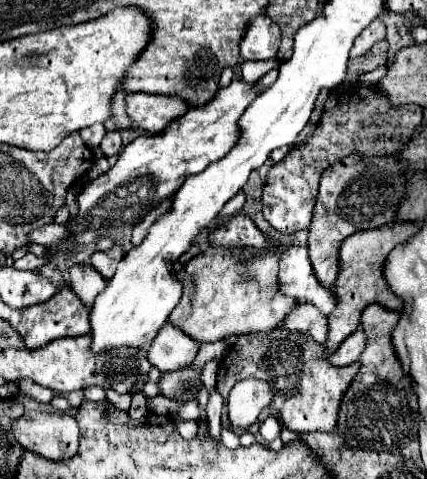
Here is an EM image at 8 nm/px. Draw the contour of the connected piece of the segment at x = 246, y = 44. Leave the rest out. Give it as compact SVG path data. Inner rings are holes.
M257 16L241 40L241 56L245 60L269 60L277 56L281 42L279 26L269 16Z

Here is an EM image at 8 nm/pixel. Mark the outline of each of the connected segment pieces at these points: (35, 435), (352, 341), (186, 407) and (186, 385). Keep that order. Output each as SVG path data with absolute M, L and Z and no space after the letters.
M25 412L13 422L17 442L49 460L67 460L79 448L79 428L73 416L57 412Z
M357 328L347 340L343 340L343 344L329 356L329 362L333 366L347 366L359 360L363 348L365 348L365 340L367 336L363 336L363 330Z
M195 402L195 404L183 404L183 406L179 408L179 412L177 412L177 414L179 414L181 418L187 418L187 420L197 420L199 412L201 412L199 402Z
M189 366L183 370L165 372L159 382L159 388L161 388L161 396L181 400L181 402L191 402L197 398L195 386L199 384L201 384L201 374Z

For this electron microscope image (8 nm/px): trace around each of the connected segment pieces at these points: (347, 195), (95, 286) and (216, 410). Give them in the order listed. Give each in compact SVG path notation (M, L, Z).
M395 152L373 158L359 158L359 154L351 154L323 172L307 246L313 270L323 286L333 288L339 276L339 244L343 244L347 236L365 228L395 222L399 206L407 198L407 170L409 162Z
M75 264L71 266L71 290L81 298L81 302L91 310L91 300L95 300L95 296L99 292L103 292L105 288L105 278L93 268L93 266L87 266L87 264Z
M215 388L209 396L209 402L207 402L207 422L209 422L211 438L217 444L219 444L219 432L221 432L221 408L223 408L223 396Z

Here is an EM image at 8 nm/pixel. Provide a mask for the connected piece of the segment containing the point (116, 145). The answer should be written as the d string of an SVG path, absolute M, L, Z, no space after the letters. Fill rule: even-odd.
M117 130L113 132L107 132L107 136L103 138L101 142L101 150L105 152L105 156L115 156L123 150L123 140L121 140L121 134Z

